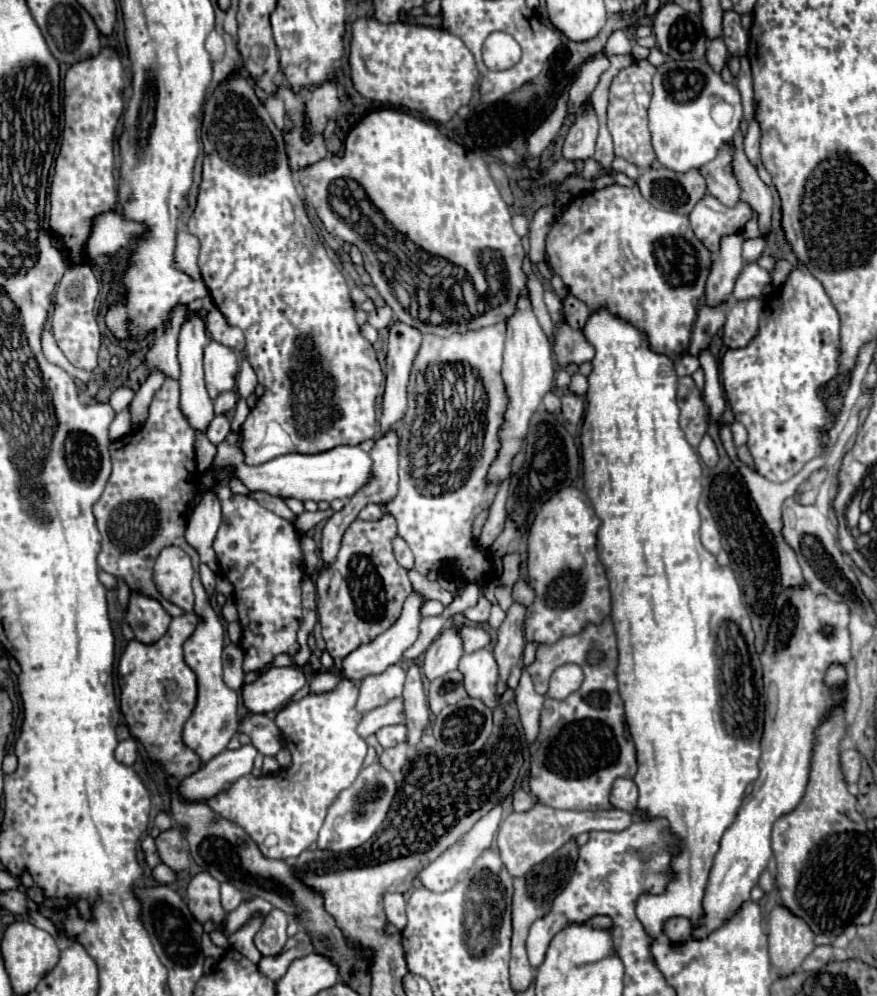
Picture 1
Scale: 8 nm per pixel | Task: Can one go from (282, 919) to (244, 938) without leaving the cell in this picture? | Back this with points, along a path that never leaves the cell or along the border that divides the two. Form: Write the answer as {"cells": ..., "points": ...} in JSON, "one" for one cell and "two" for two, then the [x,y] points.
{"cells":"two","points":[[263,957],[262,953],[258,950],[258,948],[256,948],[254,938],[256,937],[256,934],[260,931],[260,928],[263,926],[265,917]]}

